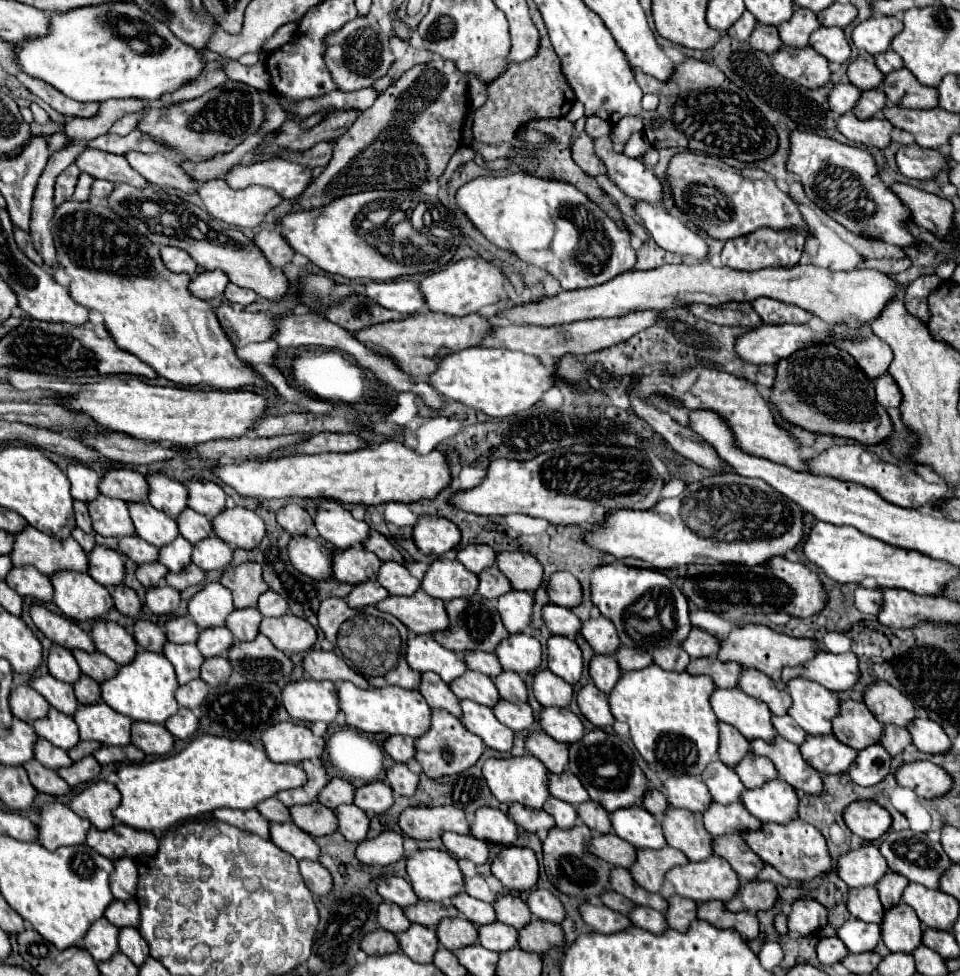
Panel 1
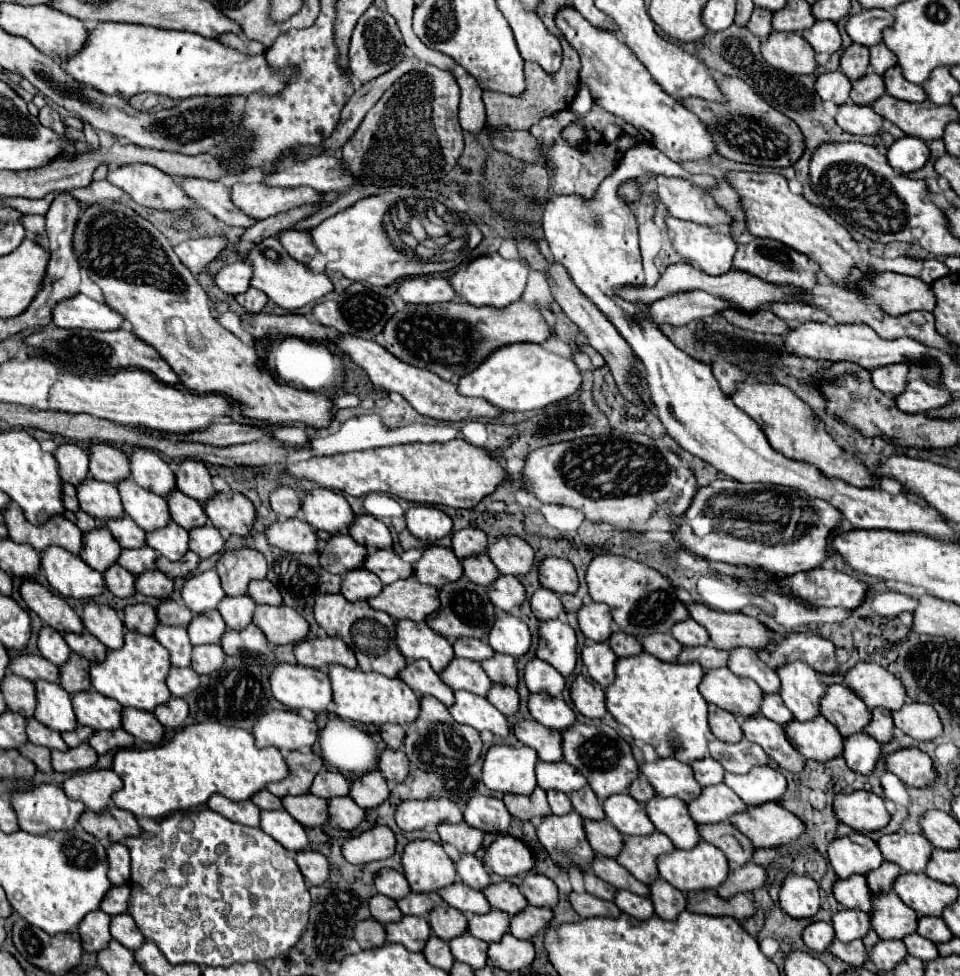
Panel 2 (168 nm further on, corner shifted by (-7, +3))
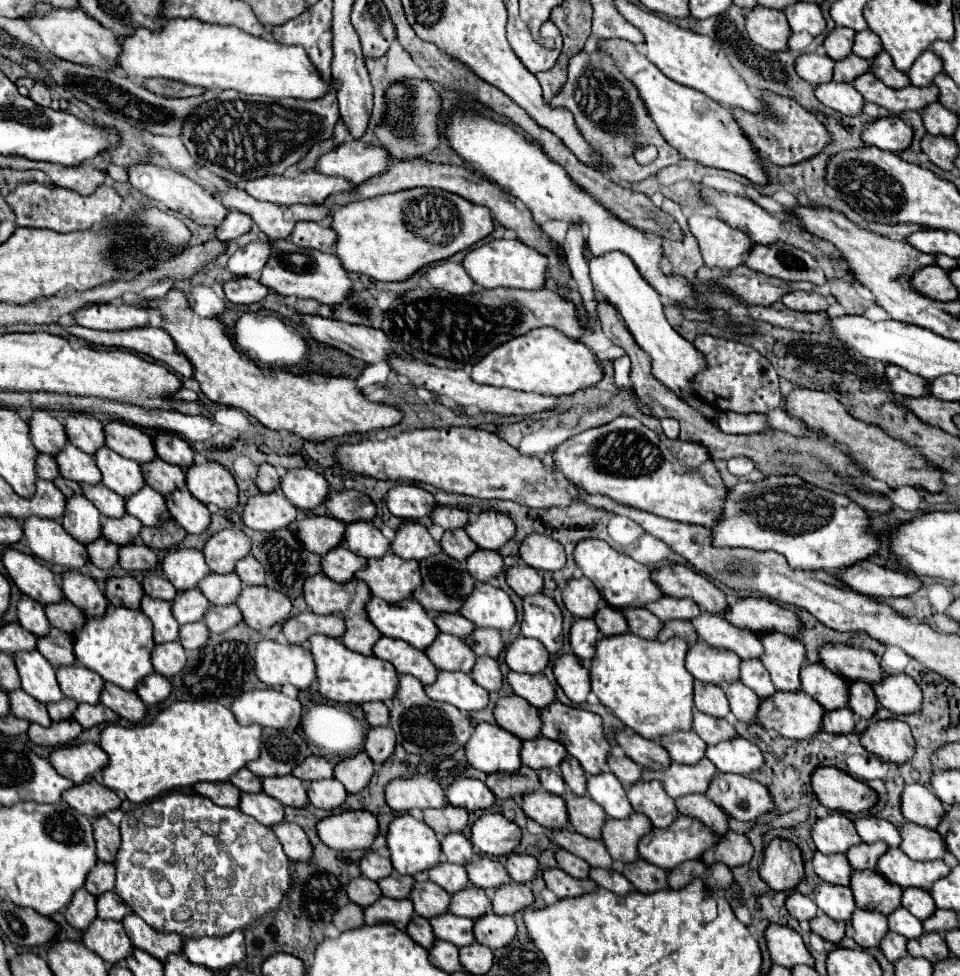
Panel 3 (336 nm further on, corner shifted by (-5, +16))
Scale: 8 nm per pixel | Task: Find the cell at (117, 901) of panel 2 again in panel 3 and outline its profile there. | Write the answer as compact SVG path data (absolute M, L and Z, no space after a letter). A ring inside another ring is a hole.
M99 860L99 864L95 864L95 868L87 874L87 884L85 884L87 892L91 892L93 896L99 896L103 892L113 890L113 886L115 886L115 868L113 868L113 864Z

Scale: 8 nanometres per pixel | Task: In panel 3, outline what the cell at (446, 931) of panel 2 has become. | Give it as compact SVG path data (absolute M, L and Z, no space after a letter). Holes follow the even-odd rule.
M431 880L413 884L413 890L411 890L413 908L419 916L423 916L427 920L431 916L439 916L439 914L447 912L449 900L451 900L451 896Z

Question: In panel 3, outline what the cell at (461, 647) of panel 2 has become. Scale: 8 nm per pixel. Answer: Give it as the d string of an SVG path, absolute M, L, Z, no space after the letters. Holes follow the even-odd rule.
M439 612L439 614L433 614L433 620L437 624L437 628L441 632L447 632L447 634L453 634L453 636L459 636L459 638L465 638L473 632L473 624L463 618L461 614L447 614L447 612Z

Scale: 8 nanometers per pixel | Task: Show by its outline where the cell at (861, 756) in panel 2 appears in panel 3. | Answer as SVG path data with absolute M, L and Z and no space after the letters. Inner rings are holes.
M839 708L835 712L823 714L823 730L829 734L847 734L855 726L853 712L849 708Z

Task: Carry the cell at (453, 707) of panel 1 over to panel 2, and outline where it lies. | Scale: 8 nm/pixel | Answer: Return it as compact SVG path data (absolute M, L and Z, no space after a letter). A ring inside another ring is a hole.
M419 659L419 661L411 661L401 673L399 679L403 679L419 697L425 695L433 695L437 697L441 703L445 703L447 707L453 705L453 689L449 689L449 685L445 685L441 681L441 677L431 669L429 661Z

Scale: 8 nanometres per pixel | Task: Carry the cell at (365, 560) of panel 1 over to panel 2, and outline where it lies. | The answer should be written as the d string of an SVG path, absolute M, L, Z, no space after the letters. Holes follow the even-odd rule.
M331 535L327 547L319 553L321 567L329 573L345 575L365 565L367 547L353 541L351 535Z

